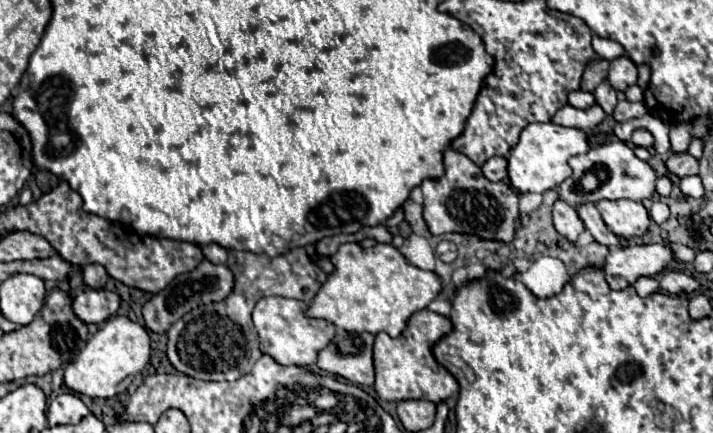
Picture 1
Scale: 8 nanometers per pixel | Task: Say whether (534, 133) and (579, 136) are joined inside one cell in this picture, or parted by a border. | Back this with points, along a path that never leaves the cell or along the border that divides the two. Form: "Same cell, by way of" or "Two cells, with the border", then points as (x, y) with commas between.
Same cell, by way of (555, 138)

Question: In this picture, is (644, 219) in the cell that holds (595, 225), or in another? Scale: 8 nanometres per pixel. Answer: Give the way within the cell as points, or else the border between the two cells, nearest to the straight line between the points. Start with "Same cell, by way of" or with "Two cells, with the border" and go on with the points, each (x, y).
Two cells, with the border (595, 203), (608, 230), (622, 241)

